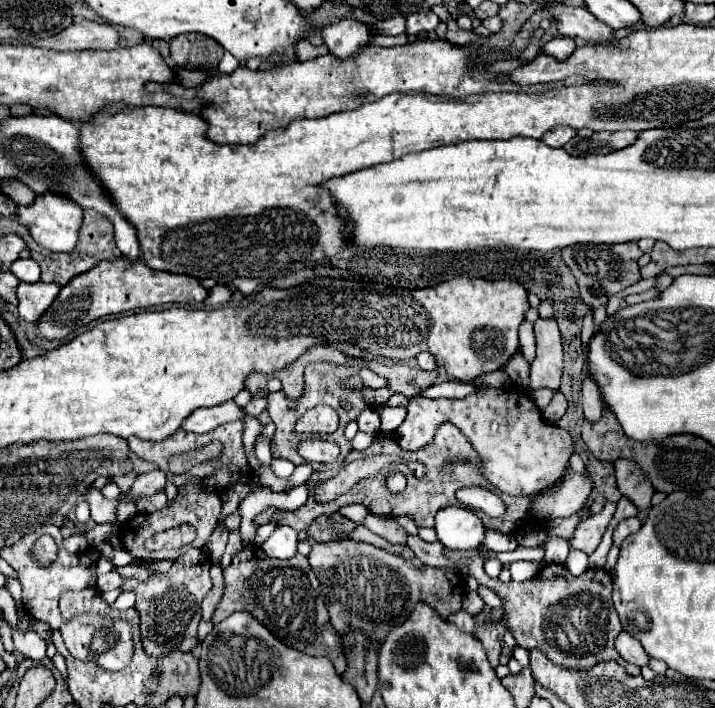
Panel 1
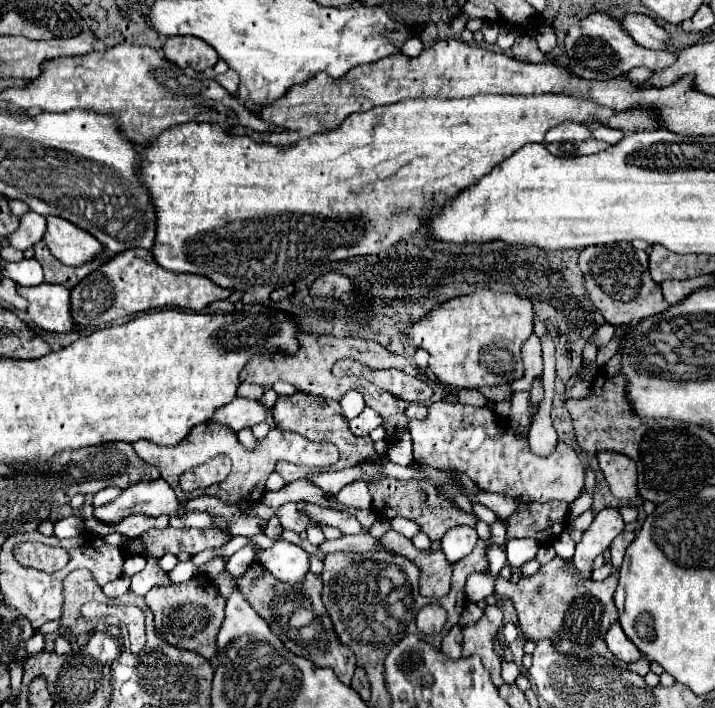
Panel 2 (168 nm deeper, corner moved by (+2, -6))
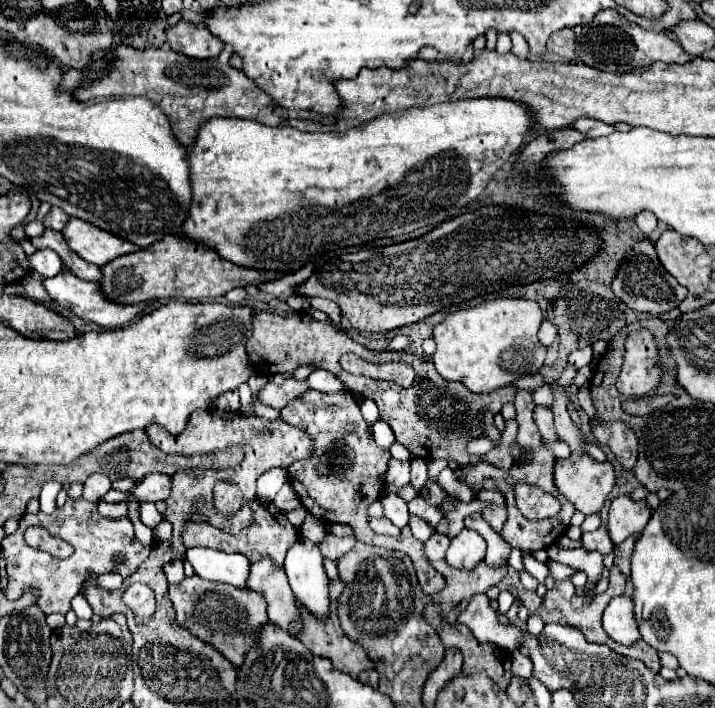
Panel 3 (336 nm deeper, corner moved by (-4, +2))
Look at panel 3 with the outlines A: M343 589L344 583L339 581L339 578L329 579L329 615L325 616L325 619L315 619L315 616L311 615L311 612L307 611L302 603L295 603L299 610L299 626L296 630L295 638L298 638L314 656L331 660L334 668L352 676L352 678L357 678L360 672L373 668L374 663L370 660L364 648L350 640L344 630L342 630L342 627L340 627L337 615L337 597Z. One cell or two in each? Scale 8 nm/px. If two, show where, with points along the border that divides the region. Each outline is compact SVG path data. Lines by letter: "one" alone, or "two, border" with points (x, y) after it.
A: one

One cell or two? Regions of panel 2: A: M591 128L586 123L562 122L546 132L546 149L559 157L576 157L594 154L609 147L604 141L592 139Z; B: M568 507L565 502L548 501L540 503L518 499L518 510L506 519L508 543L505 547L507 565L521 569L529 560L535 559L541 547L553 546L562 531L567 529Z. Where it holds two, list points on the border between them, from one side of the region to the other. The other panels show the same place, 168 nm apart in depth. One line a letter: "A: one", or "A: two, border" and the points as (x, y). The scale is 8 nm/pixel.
A: two, border (591, 139), (559, 140), (545, 143)
B: two, border (508, 541), (514, 538), (530, 537), (540, 547)

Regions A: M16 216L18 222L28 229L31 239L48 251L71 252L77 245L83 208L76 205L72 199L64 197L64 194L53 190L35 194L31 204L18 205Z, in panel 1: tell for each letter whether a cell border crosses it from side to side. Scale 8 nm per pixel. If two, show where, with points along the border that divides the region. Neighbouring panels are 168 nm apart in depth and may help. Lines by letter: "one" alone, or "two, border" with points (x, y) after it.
A: one

